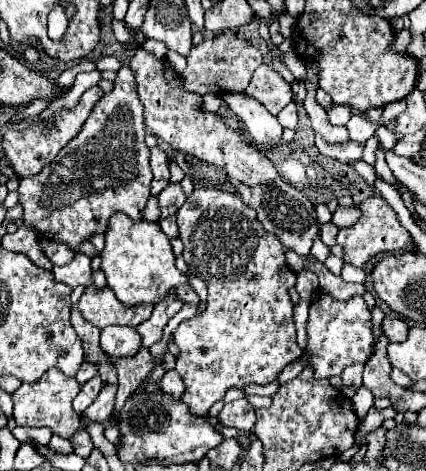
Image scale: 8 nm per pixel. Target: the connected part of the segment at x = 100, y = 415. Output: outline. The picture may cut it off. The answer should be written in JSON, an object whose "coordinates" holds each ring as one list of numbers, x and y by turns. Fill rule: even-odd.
{"coordinates":[[107,386,99,392,97,400,81,414,79,430,87,430,87,426,91,422,101,422,103,424,111,416,113,404,115,404,115,392,117,392,117,388,113,388,113,386]]}

